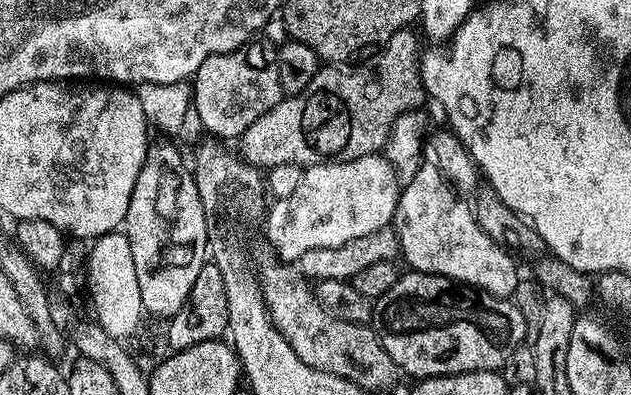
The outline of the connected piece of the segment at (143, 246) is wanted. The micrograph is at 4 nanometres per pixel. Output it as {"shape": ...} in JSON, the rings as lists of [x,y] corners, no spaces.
{"shape":[[[151,141],[146,147],[144,168],[140,168],[140,176],[136,176],[136,188],[132,188],[132,200],[128,200],[124,233],[128,244],[132,244],[132,260],[136,264],[136,280],[140,284],[143,311],[147,315],[155,314],[161,320],[169,320],[176,312],[180,312],[192,292],[192,284],[196,284],[196,276],[200,276],[200,268],[208,254],[208,215],[201,204],[187,159],[186,162],[182,159],[181,152],[170,143],[172,141],[164,141],[168,142]]]}

